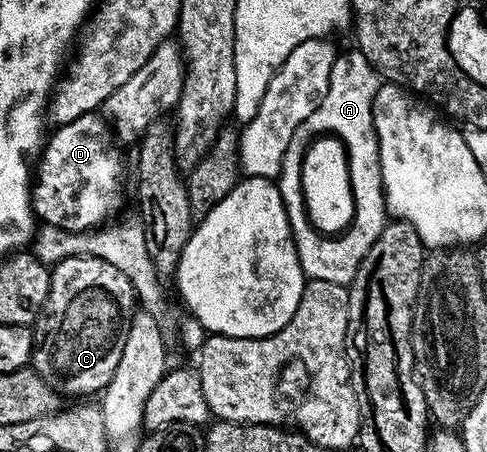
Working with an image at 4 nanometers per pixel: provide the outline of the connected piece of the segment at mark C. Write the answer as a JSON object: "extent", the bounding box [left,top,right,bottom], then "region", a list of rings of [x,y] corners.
{"extent":[30,258,137,396],"region":[[[70,258],[59,262],[51,270],[51,291],[37,323],[37,345],[30,365],[61,396],[98,395],[106,390],[113,372],[117,372],[117,360],[121,360],[121,348],[125,348],[125,336],[136,313],[137,299],[133,284],[124,274],[117,272],[113,264],[105,264],[105,260],[96,258]]]}

